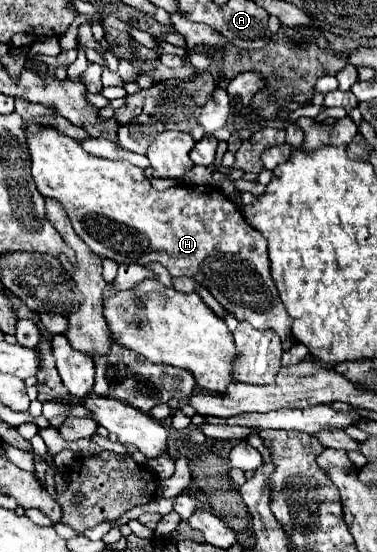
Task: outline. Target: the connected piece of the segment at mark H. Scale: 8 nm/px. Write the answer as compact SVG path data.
M53 128L27 132L27 142L31 152L31 176L37 184L37 190L45 198L55 198L63 204L73 230L91 248L91 252L111 258L119 264L159 262L169 270L171 276L189 276L203 284L227 312L235 314L237 322L249 322L261 332L273 330L281 340L293 340L293 318L287 314L285 304L279 298L279 290L271 278L265 236L251 228L239 206L223 192L215 190L215 186L179 184L175 188L157 192L141 168L129 162L113 162L93 156L85 152L73 138Z

